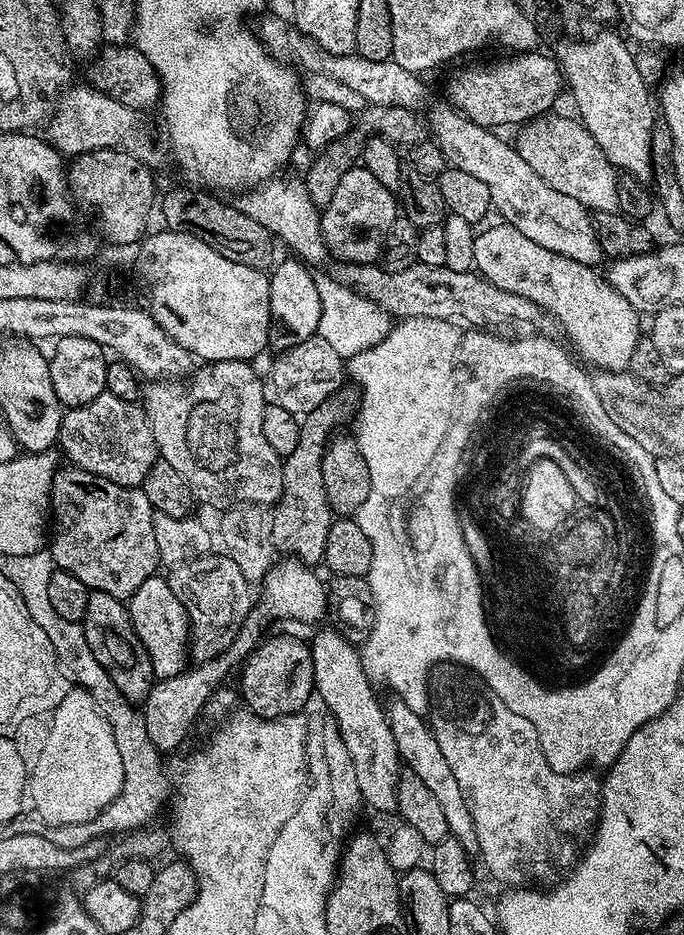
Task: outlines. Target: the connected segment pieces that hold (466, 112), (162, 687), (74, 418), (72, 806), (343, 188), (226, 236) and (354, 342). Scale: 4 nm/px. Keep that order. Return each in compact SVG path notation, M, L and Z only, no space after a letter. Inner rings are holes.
M540 50L508 54L505 60L496 60L493 64L476 64L469 72L454 73L448 80L447 103L470 122L483 128L500 130L503 124L518 126L525 120L547 113L551 109L548 107L555 102L556 95L560 92L560 80L562 84L561 65L557 61L555 64L550 57L543 56Z
M296 558L277 559L272 569L265 574L262 587L264 587L264 601L257 603L248 617L242 622L239 634L212 660L205 660L178 673L174 678L157 679L153 683L148 696L142 701L142 715L146 732L150 740L161 754L172 752L188 736L192 723L200 711L205 711L206 705L212 699L213 693L225 683L228 675L235 673L248 659L248 655L256 649L265 635L264 627L268 620L297 620L300 624L312 624L320 620L324 612L329 611L328 594L325 581L315 576L311 567L305 566Z
M105 391L94 402L86 402L86 406L67 409L60 418L59 451L63 459L73 468L81 468L95 476L106 478L110 482L120 484L124 488L139 488L143 485L146 474L158 459L156 443L150 430L148 416L139 403L114 398L114 394Z
M79 686L62 698L48 745L39 757L35 799L30 804L42 819L49 820L49 825L92 821L103 808L120 797L124 788L124 763L114 730L95 699Z
M353 166L334 186L330 202L320 213L321 237L329 253L345 264L375 265L381 259L386 230L398 214L398 200L393 189L382 186L370 170Z
M176 188L173 192L166 193L165 196L163 193L158 204L158 212L164 215L164 220L168 223L165 224L167 231L190 234L194 238L206 242L206 246L218 250L218 254L222 254L242 266L261 270L267 269L267 264L273 263L273 234L269 232L266 226L259 225L234 204L233 206L223 204L216 197L206 193L209 191L200 191L204 192L195 192L192 188Z
M320 274L314 276L319 302L321 302L317 335L345 358L357 356L358 353L384 340L392 328L389 313L359 291L334 281L329 275L326 276Z

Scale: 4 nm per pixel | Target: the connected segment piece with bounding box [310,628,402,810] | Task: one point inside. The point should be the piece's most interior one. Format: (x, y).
(343, 686)

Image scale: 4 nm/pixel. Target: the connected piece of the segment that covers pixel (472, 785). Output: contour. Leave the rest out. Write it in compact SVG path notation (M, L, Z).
M519 710L515 716L500 712L500 716L496 716L496 724L492 724L484 736L464 736L464 732L448 728L448 724L440 724L440 728L433 728L432 732L436 735L438 746L442 746L446 762L450 762L450 770L454 770L454 778L458 778L458 786L462 786L464 797L468 799L476 823L479 855L484 855L489 874L501 880L504 886L524 886L536 882L540 876L536 864L546 863L551 856L570 847L575 836L582 835L587 828L589 831L588 815L591 812L593 815L598 800L598 780L585 774L572 775L553 770L542 754L536 728L522 718Z

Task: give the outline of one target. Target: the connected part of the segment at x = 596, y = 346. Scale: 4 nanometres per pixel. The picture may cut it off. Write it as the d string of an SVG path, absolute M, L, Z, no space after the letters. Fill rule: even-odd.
M496 222L493 228L476 236L472 263L475 271L488 280L493 289L512 292L508 294L549 312L568 335L571 351L585 365L593 364L593 369L601 372L627 369L630 354L634 354L634 346L642 339L641 317L618 290L609 286L601 273L600 276L596 273L599 271L595 267L554 254L503 222Z

